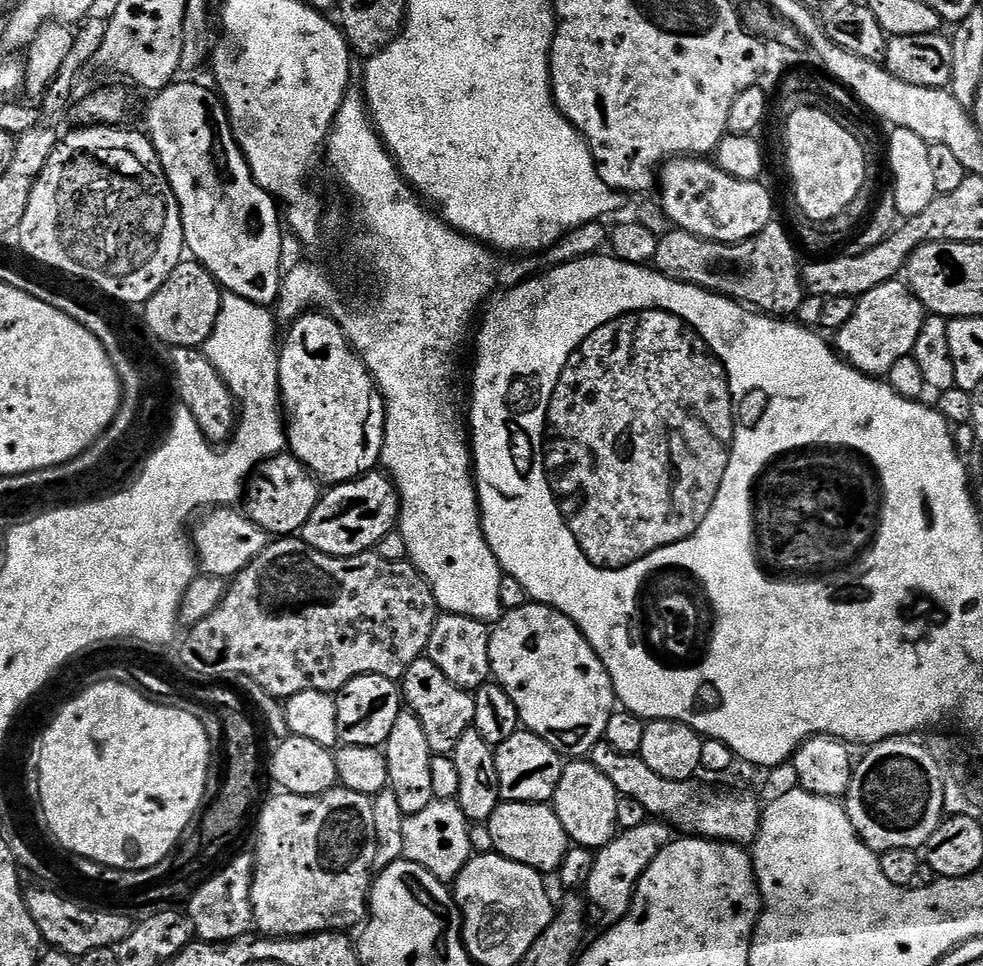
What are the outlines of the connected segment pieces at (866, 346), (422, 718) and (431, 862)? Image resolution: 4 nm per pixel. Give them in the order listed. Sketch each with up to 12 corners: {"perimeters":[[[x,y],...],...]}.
{"perimeters":[[[900,278],[857,299],[834,347],[883,377],[911,356],[926,309]],[[415,660],[402,700],[433,753],[473,727],[475,695],[434,662]],[[457,802],[405,816],[403,859],[453,883],[474,854]]]}

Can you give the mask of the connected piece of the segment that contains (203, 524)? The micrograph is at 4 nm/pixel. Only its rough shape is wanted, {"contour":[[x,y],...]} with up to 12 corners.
{"contour":[[205,511],[190,532],[199,571],[237,576],[270,543],[243,511]]}

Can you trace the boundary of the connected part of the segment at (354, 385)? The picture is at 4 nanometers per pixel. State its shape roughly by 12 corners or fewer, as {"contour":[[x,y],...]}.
{"contour":[[333,316],[279,345],[286,448],[321,485],[380,464],[384,395]]}

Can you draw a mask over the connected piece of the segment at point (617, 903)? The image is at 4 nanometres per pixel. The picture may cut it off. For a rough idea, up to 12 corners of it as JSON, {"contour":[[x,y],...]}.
{"contour":[[673,829],[623,830],[595,853],[587,903],[623,916]]}

